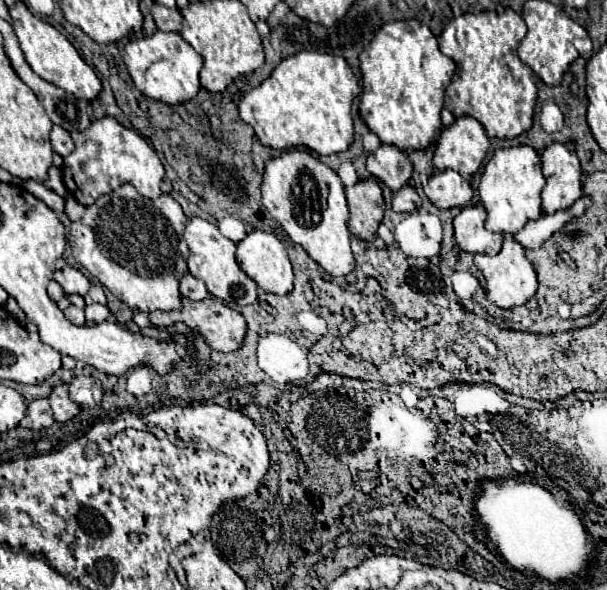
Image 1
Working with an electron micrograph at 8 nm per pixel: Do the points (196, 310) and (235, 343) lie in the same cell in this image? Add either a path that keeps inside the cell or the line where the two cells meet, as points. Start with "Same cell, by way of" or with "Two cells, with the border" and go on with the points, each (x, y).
Same cell, by way of (215, 327)

